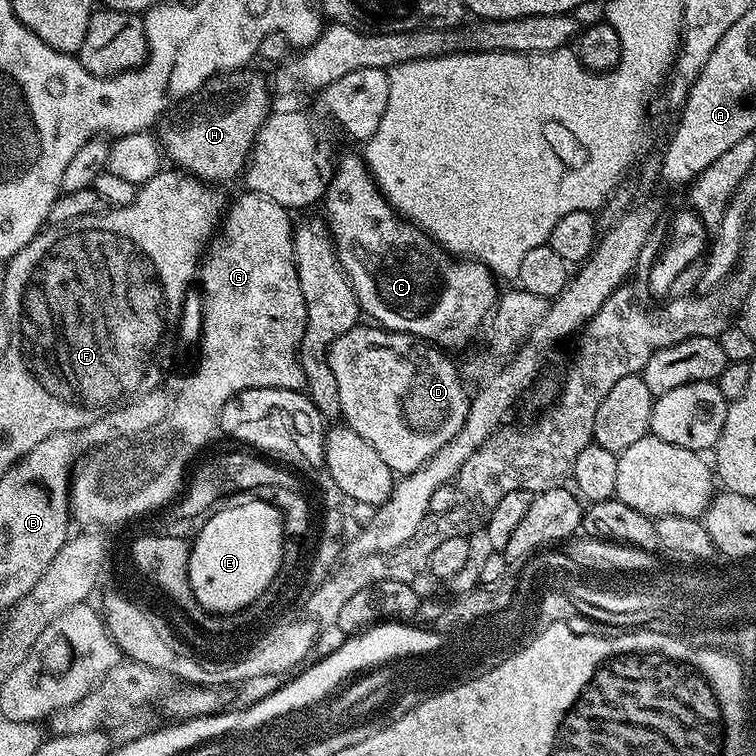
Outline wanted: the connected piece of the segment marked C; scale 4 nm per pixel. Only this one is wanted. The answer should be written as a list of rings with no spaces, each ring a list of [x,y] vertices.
[[[359,155],[344,156],[340,160],[340,165],[336,168],[336,173],[331,173],[330,179],[327,181],[324,189],[324,198],[322,201],[323,219],[326,221],[328,231],[332,237],[332,242],[336,246],[336,252],[340,255],[340,265],[344,267],[344,272],[348,276],[348,281],[352,283],[354,294],[360,303],[361,313],[365,317],[368,316],[369,321],[375,322],[381,328],[387,328],[390,332],[405,332],[411,336],[416,336],[419,340],[423,340],[433,346],[439,346],[444,350],[453,350],[452,348],[464,348],[476,336],[476,331],[485,327],[486,321],[492,314],[498,299],[498,291],[496,292],[496,284],[498,285],[497,277],[492,275],[490,269],[486,265],[480,263],[479,260],[471,258],[457,258],[451,252],[444,251],[427,232],[422,231],[416,224],[411,224],[410,221],[405,220],[399,212],[395,212],[391,206],[388,205],[388,200],[376,184],[376,179],[368,170],[367,164]]]

